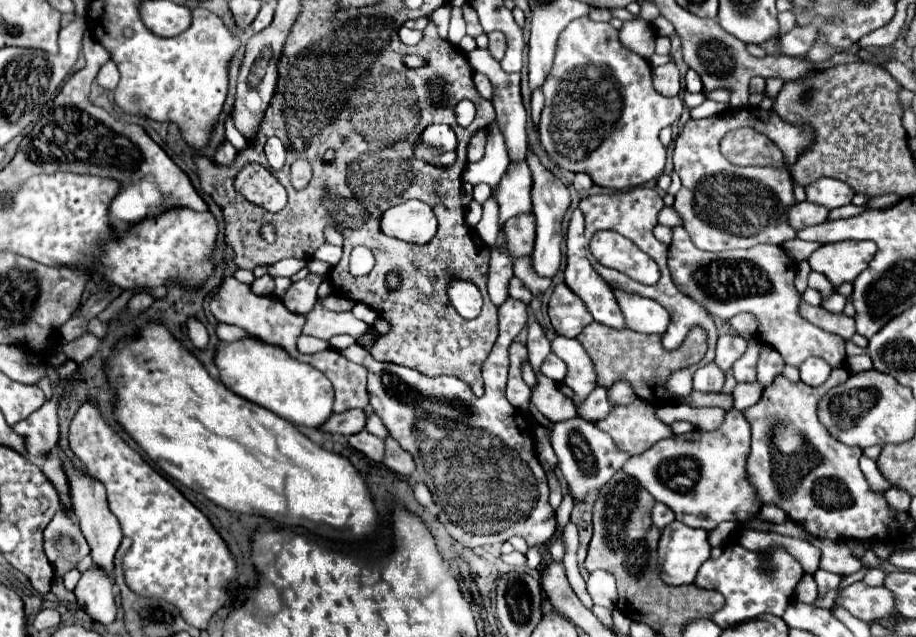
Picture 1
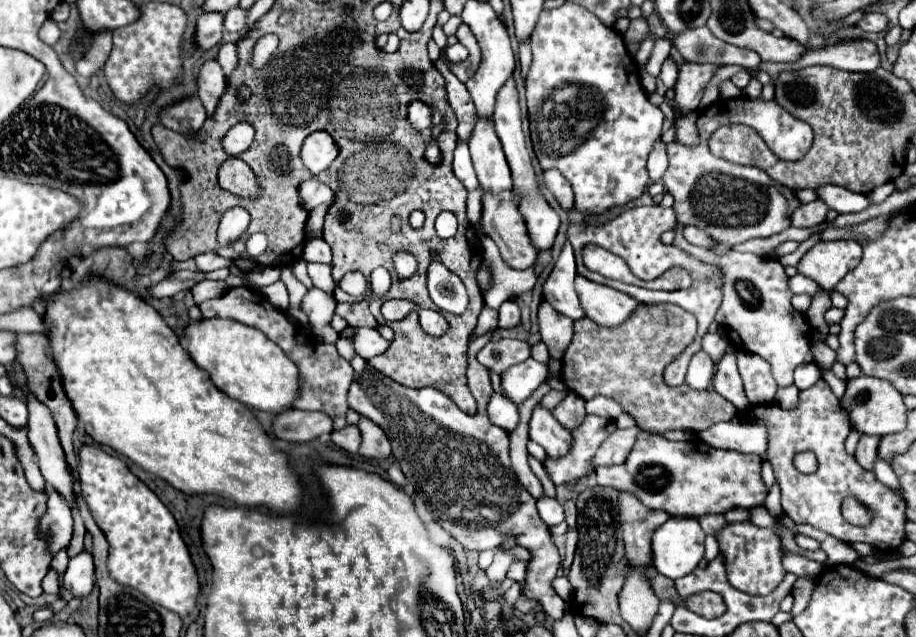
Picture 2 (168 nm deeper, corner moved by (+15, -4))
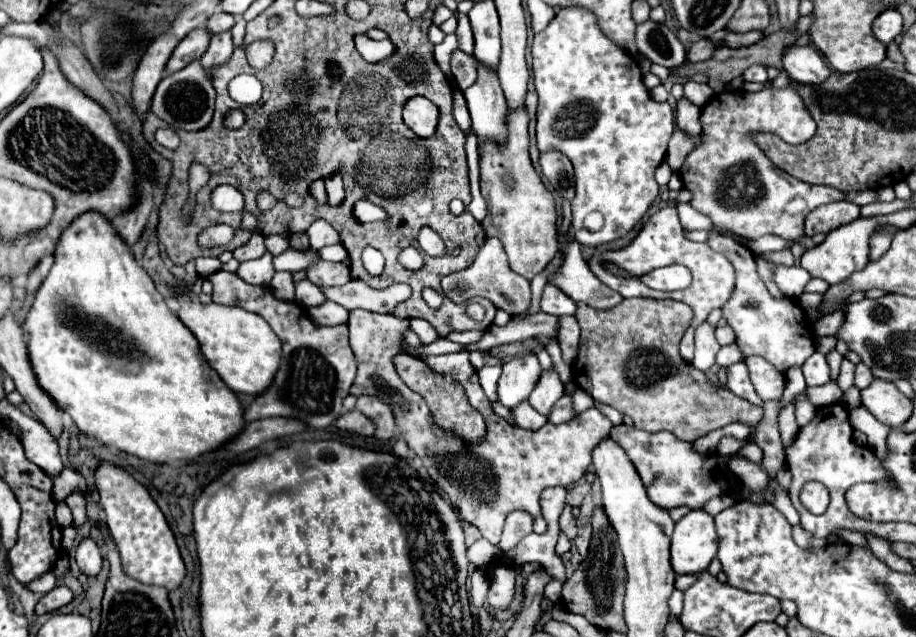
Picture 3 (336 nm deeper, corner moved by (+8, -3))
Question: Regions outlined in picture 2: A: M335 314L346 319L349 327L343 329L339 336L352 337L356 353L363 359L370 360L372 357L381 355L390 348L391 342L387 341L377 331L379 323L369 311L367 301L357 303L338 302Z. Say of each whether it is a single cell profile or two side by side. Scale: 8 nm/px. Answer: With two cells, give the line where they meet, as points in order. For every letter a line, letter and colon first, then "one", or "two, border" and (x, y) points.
A: two, border (349, 327), (367, 326), (376, 329)

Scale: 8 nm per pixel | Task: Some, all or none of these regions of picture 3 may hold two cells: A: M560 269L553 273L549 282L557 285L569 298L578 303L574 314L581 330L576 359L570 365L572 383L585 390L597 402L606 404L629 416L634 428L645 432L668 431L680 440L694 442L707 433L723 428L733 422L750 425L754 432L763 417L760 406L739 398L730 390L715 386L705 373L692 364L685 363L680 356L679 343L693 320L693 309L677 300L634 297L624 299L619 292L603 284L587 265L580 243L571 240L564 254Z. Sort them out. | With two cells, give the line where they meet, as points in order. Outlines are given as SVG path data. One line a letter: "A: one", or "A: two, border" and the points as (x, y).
A: two, border (624, 299), (608, 309), (595, 309), (582, 302), (578, 303)

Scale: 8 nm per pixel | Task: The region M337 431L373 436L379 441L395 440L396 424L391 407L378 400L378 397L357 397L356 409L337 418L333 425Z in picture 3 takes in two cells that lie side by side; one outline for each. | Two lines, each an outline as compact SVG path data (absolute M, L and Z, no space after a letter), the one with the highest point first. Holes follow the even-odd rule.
M357 397L356 409L363 413L375 426L373 437L379 441L395 440L396 424L391 407L378 400L378 397Z
M355 409L352 412L346 412L337 418L333 425L337 431L344 431L357 434L358 436L370 437L374 435L375 426L366 416Z

